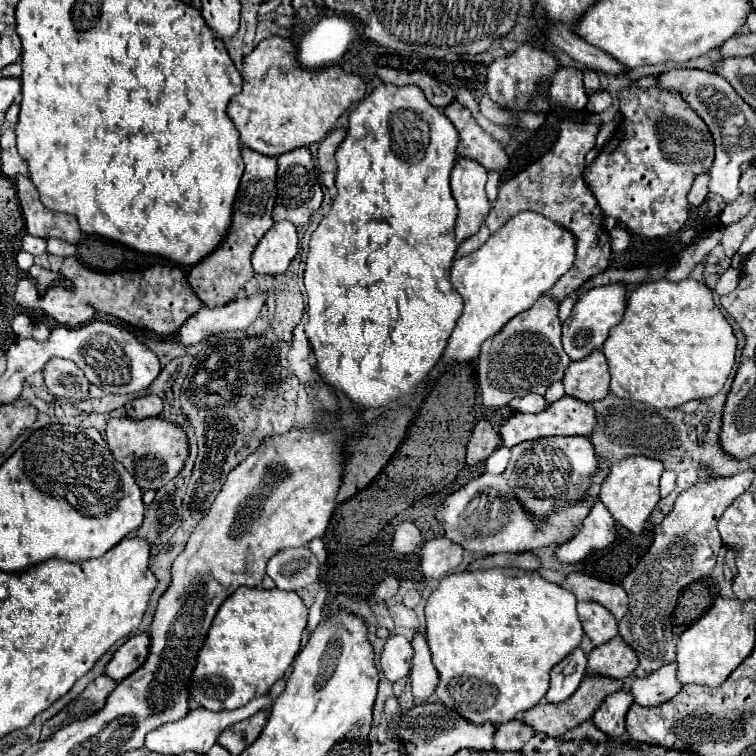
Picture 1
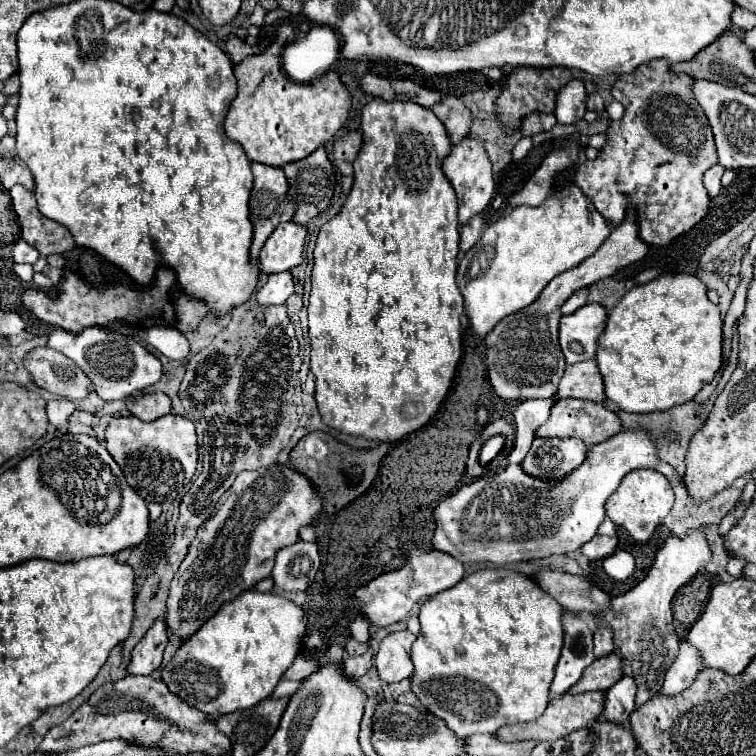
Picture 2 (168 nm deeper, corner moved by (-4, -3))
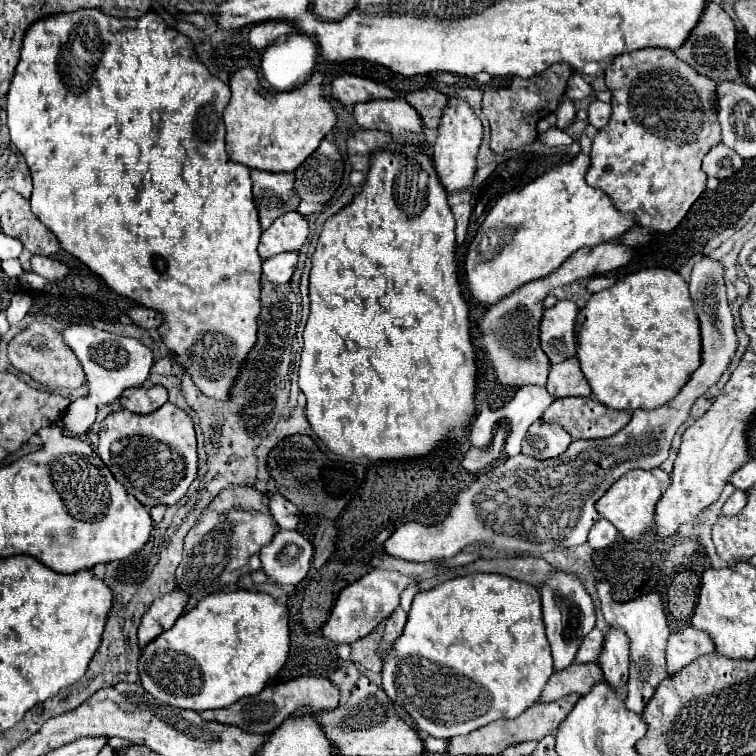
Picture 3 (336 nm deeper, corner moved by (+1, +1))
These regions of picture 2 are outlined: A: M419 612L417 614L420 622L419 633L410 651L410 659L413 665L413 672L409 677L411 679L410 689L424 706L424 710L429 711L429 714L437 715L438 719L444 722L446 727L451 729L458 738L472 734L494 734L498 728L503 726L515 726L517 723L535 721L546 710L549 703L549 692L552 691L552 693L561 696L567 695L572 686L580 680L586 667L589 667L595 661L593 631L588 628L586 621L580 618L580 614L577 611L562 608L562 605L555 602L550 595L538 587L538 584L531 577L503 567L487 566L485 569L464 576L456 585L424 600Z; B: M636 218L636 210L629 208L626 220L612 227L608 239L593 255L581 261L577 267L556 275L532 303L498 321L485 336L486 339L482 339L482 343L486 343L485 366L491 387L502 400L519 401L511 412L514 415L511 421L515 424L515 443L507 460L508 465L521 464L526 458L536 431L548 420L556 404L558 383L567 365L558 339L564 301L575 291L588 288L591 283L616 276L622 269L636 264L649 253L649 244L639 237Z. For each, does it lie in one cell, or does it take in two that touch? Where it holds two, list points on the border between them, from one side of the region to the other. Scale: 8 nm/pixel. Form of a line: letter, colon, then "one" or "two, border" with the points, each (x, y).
A: two, border (565, 609), (561, 616), (562, 643), (550, 681), (550, 691)
B: two, border (554, 396), (534, 397), (519, 402)

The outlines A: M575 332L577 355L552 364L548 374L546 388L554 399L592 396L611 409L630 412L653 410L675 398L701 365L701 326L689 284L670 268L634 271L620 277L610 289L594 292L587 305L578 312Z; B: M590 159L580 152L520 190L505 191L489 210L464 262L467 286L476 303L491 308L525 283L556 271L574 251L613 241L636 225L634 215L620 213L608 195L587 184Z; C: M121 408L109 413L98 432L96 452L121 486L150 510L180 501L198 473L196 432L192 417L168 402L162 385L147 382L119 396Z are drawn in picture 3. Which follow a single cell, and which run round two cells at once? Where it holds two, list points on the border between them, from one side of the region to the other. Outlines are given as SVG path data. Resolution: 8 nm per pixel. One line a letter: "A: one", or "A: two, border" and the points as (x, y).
A: two, border (576, 356), (580, 366), (579, 370), (584, 375), (592, 395)
B: one
C: two, border (168, 402), (165, 402), (156, 411), (144, 414), (121, 408)

